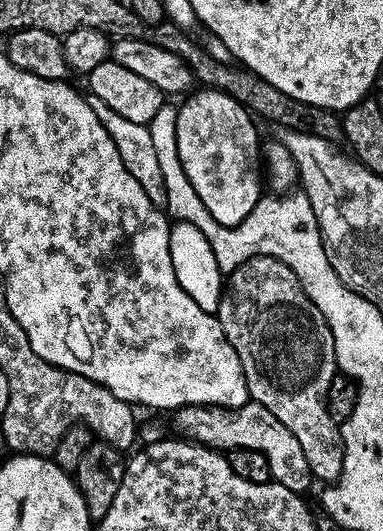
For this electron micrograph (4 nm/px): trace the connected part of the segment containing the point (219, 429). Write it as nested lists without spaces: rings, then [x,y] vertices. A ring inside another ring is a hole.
[[[248,401],[237,407],[182,407],[175,417],[175,423],[180,430],[178,432],[190,442],[222,449],[224,452],[232,451],[235,447],[244,447],[265,453],[272,480],[285,485],[285,489],[303,493],[306,492],[306,487],[313,483],[309,461],[305,461],[305,453],[301,450],[297,437],[260,403]]]

